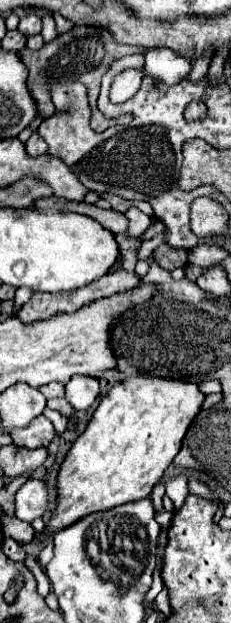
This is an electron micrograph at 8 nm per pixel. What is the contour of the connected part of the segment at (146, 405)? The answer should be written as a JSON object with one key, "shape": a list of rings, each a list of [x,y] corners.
{"shape":[[[130,377],[114,385],[98,403],[84,433],[66,453],[56,479],[56,507],[44,531],[34,533],[34,541],[52,539],[54,533],[90,513],[148,497],[180,451],[182,437],[200,411],[202,401],[204,395],[198,391],[198,385],[178,379]]]}

